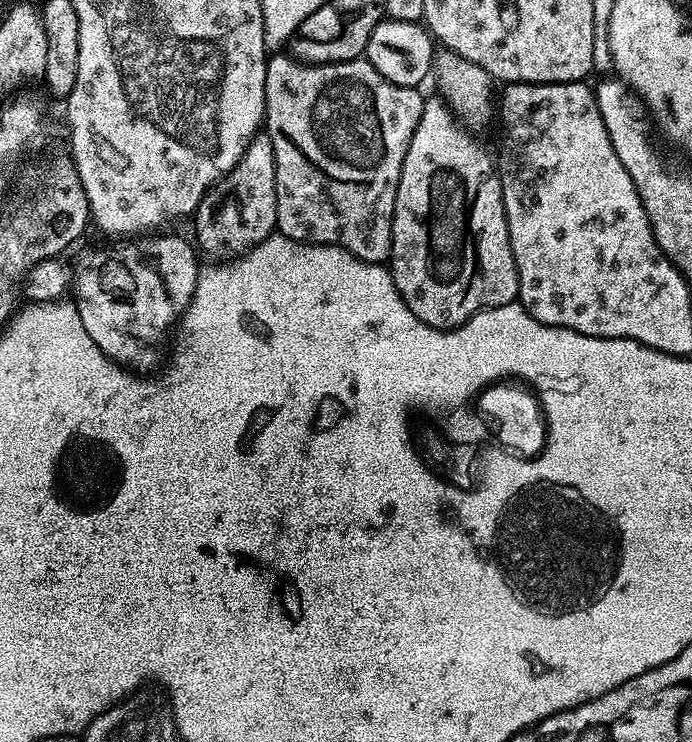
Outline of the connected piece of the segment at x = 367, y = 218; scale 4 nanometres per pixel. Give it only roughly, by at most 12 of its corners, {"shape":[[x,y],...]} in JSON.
{"shape":[[269,55],[276,226],[392,254],[425,93]]}

